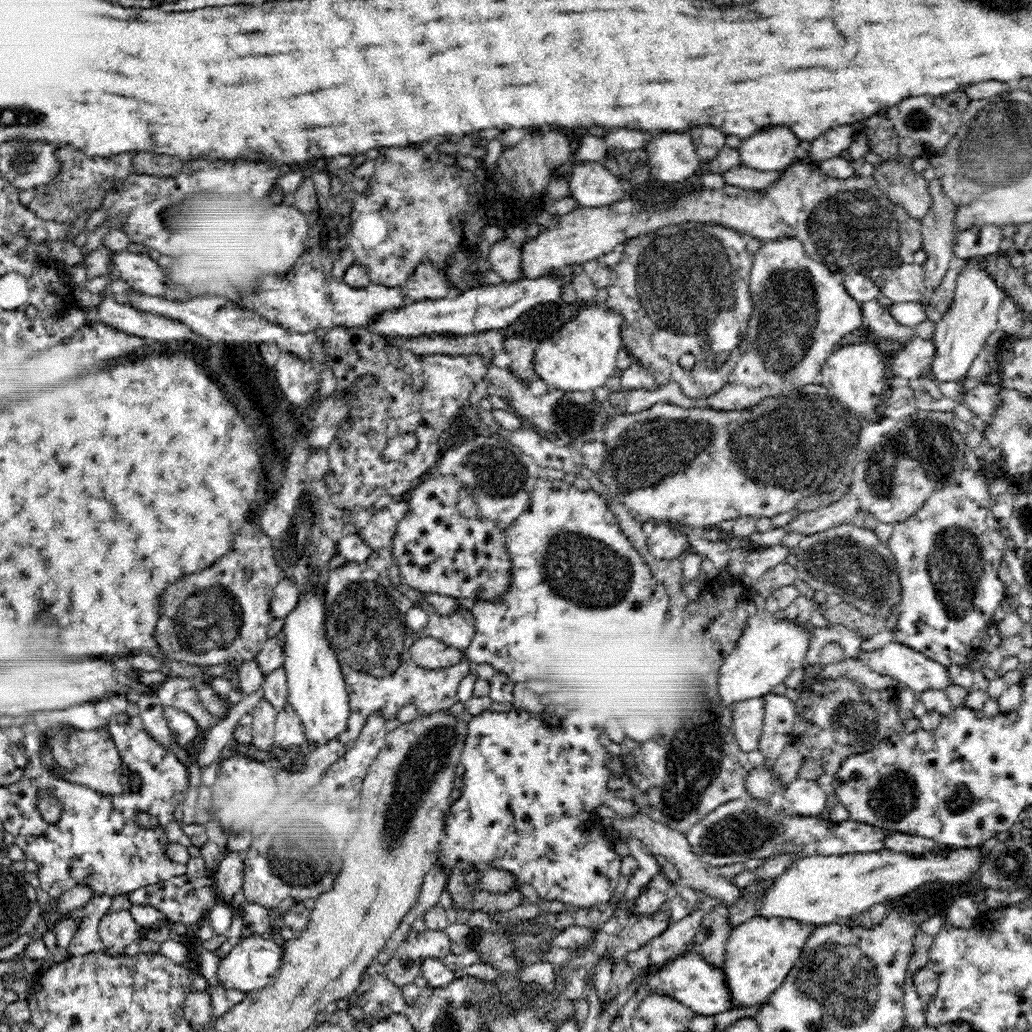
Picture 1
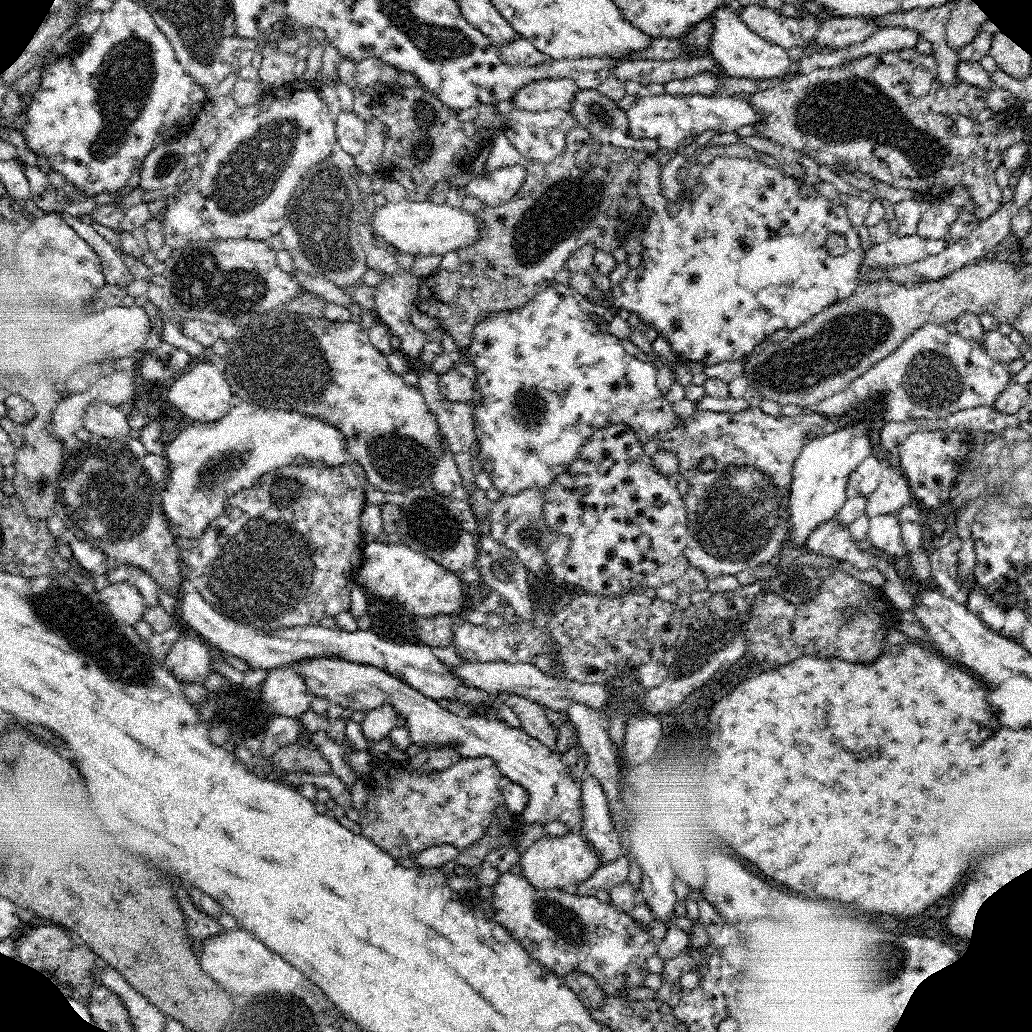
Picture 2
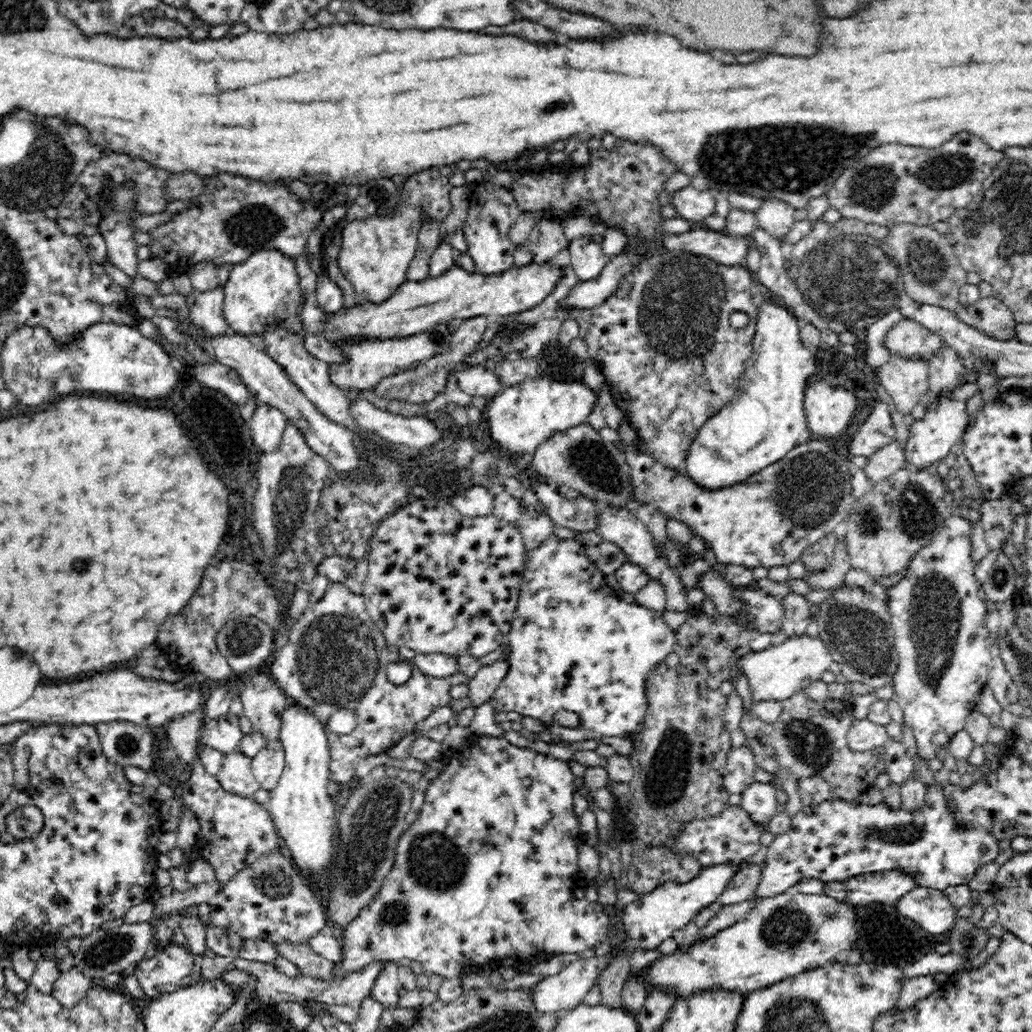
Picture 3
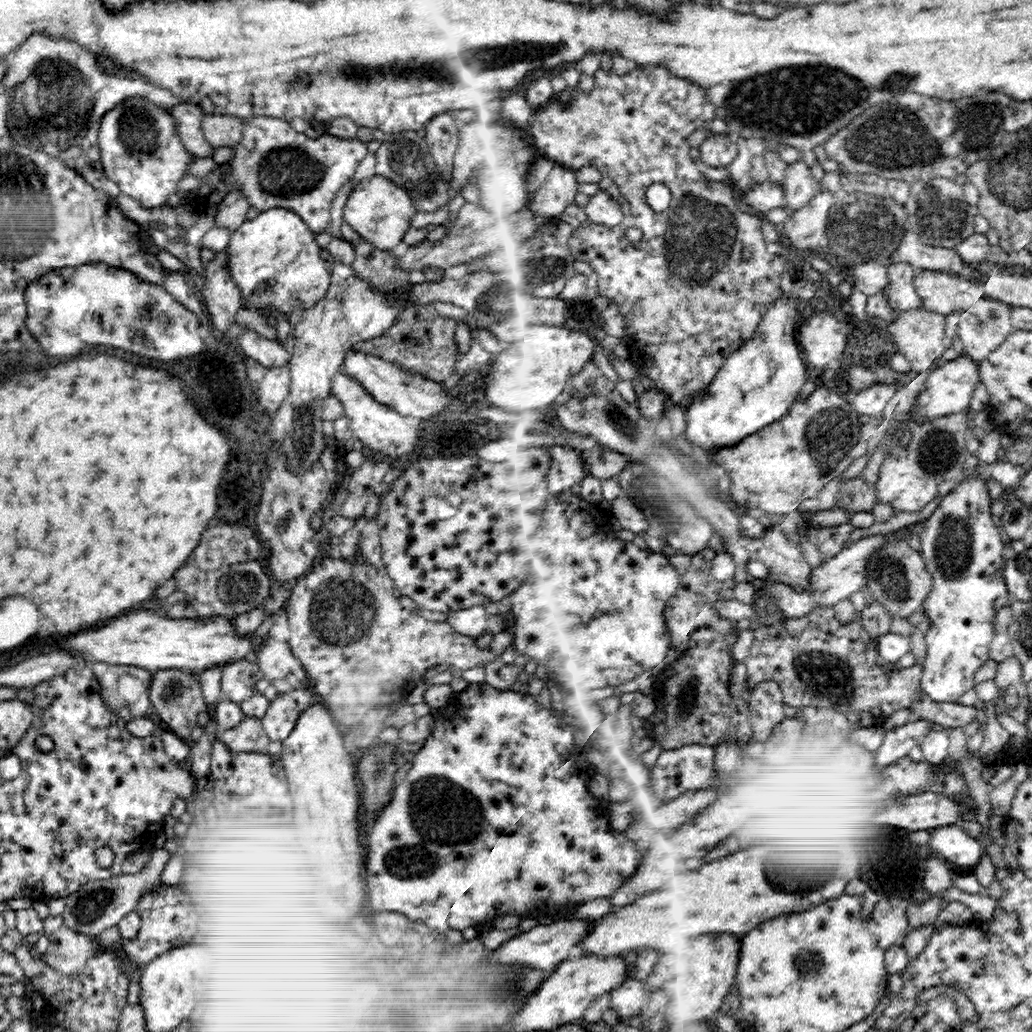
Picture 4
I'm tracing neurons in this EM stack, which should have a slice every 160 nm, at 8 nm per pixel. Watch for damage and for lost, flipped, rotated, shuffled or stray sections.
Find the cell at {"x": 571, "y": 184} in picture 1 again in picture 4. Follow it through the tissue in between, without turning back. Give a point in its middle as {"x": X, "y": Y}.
{"x": 601, "y": 209}

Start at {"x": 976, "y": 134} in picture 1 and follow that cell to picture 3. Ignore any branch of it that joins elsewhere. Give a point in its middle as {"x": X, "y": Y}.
{"x": 1010, "y": 236}

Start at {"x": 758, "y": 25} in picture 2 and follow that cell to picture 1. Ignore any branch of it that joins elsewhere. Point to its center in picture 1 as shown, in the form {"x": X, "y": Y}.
{"x": 658, "y": 1018}

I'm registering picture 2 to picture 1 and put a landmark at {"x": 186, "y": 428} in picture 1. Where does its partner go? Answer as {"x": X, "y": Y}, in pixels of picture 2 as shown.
{"x": 741, "y": 778}

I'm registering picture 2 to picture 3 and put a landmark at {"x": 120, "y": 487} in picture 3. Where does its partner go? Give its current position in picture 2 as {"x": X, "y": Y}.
{"x": 808, "y": 785}

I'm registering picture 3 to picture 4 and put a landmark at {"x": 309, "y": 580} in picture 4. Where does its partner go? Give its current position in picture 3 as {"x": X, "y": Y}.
{"x": 296, "y": 631}

